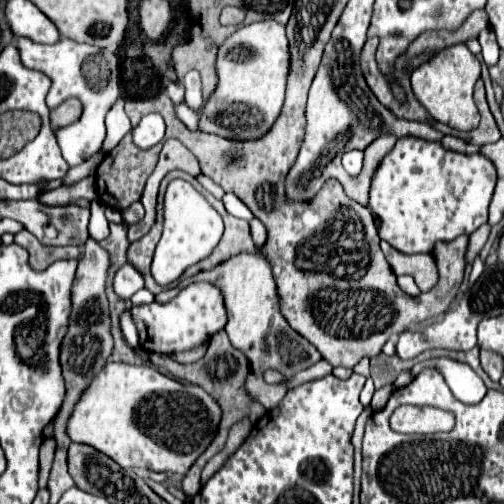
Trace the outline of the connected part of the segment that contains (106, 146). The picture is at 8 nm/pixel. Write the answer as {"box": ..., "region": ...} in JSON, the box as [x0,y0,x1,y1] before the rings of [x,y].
{"box":[103,100,131,152],"region":[[[117,100],[113,104],[113,108],[107,112],[107,118],[105,118],[105,124],[107,124],[107,138],[103,142],[103,152],[111,152],[119,140],[131,132],[131,122],[123,110],[123,100]]]}

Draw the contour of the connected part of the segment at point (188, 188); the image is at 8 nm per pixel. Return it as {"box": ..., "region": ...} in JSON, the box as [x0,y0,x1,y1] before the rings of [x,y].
{"box":[151,180,223,286],"region":[[[171,180],[163,200],[163,236],[155,248],[151,276],[157,284],[169,286],[181,278],[181,274],[193,264],[205,260],[223,236],[223,220],[211,208],[211,204],[185,180]]]}

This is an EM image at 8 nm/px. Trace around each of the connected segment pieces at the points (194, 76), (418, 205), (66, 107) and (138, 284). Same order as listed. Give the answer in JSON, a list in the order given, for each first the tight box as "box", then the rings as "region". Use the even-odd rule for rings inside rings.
[{"box":[183,72,203,110],"region":[[[189,72],[185,78],[183,78],[183,84],[185,84],[185,104],[191,108],[191,110],[199,110],[203,106],[203,96],[201,96],[201,78],[199,78],[199,72]]]},{"box":[369,138,495,254],"region":[[[401,138],[395,148],[383,158],[379,164],[371,196],[369,208],[379,216],[381,240],[387,240],[395,250],[403,254],[419,254],[431,252],[437,240],[451,242],[461,234],[471,234],[479,226],[487,222],[487,208],[491,202],[491,192],[495,190],[495,168],[491,160],[479,154],[457,154],[445,150],[439,142],[427,142],[421,138]]]},{"box":[51,100,81,132],"region":[[[65,100],[57,108],[51,110],[51,130],[57,132],[57,128],[63,128],[71,122],[75,122],[81,116],[81,102],[79,100]]]},{"box":[113,264,143,300],"region":[[[123,264],[113,276],[113,290],[123,300],[129,300],[141,288],[143,288],[143,276],[131,264]]]}]

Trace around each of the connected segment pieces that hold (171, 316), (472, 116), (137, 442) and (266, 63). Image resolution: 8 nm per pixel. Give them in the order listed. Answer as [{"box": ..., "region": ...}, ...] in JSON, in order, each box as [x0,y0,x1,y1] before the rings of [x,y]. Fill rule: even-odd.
[{"box":[131,284,227,354],"region":[[[189,284],[171,302],[167,304],[151,302],[147,306],[133,306],[131,314],[139,330],[141,348],[159,354],[173,354],[205,344],[227,322],[223,298],[219,296],[217,288],[211,288],[211,284]]]},{"box":[411,44,481,130],"region":[[[455,44],[447,50],[441,50],[435,60],[429,60],[423,68],[417,68],[411,74],[411,88],[415,98],[431,114],[433,120],[443,122],[457,130],[473,130],[479,126],[479,112],[473,102],[473,86],[479,80],[481,64],[469,52],[465,44]]]},{"box":[69,362,221,474],"region":[[[107,362],[81,392],[69,420],[71,442],[93,446],[121,468],[147,468],[153,472],[185,474],[213,440],[221,408],[195,384],[181,384],[153,366]]]},{"box":[199,20,289,140],"region":[[[263,20],[239,28],[221,44],[215,68],[219,86],[199,112],[201,130],[227,136],[229,140],[259,138],[267,128],[271,128],[283,106],[285,80],[289,72],[289,42],[285,26],[275,20]]]}]

